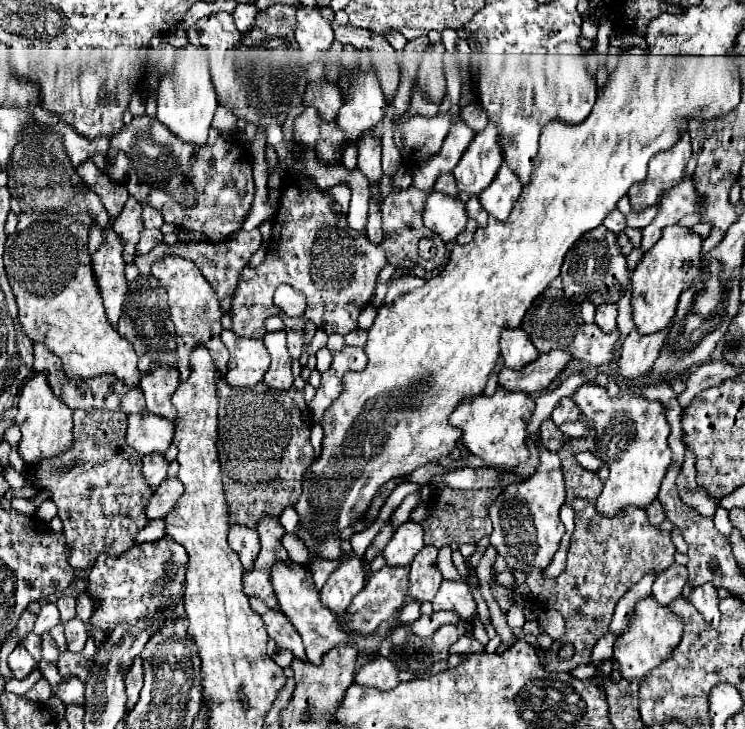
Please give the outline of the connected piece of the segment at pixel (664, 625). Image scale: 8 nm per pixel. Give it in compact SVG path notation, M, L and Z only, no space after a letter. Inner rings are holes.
M646 597L636 603L628 631L622 633L614 643L614 659L620 663L620 673L624 679L644 679L654 667L666 661L678 647L682 637L682 619L670 611L670 607L656 603L656 599Z

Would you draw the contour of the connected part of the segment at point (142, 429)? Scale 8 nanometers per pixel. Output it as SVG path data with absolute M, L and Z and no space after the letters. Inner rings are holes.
M128 415L126 443L142 457L160 453L164 455L174 437L174 423L160 415Z

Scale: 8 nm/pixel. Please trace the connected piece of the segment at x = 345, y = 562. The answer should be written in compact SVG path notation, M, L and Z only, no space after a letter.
M352 555L350 559L342 559L340 565L334 569L326 585L320 589L322 603L336 615L342 617L352 603L352 597L364 589L364 567L362 559L358 555Z

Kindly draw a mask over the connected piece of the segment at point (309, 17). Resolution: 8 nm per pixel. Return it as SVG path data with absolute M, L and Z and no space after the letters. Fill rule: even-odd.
M298 7L296 13L296 29L294 37L300 51L324 51L332 43L332 27L330 23L312 7Z

